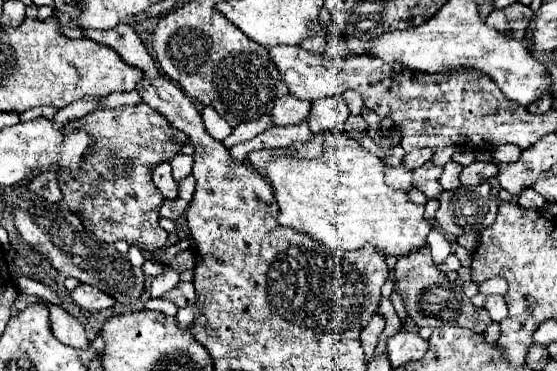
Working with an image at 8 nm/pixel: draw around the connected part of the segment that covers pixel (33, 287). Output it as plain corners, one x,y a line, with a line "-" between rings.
21,277
16,280
16,286
18,286
18,291
22,294
43,297
45,300
52,302
52,304
56,304
66,310
59,296
38,281
27,277

